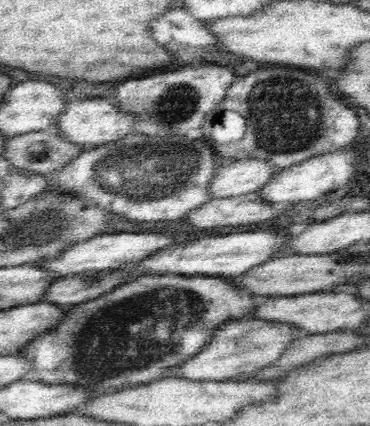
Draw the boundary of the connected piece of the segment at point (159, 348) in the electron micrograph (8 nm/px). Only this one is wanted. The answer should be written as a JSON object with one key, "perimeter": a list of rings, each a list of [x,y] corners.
{"perimeter":[[[178,274],[135,277],[106,295],[98,295],[96,299],[69,307],[62,323],[27,343],[20,350],[32,362],[32,371],[25,379],[52,385],[74,384],[101,394],[150,383],[165,377],[172,366],[196,355],[210,341],[216,326],[249,315],[260,302],[258,296],[240,288],[233,279]]]}

